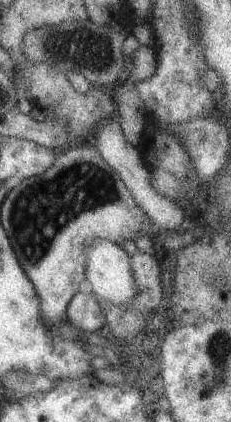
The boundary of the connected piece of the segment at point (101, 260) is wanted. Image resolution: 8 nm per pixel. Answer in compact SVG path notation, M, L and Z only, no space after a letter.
M94 239L87 247L86 278L96 298L125 307L137 295L131 258L122 245Z

